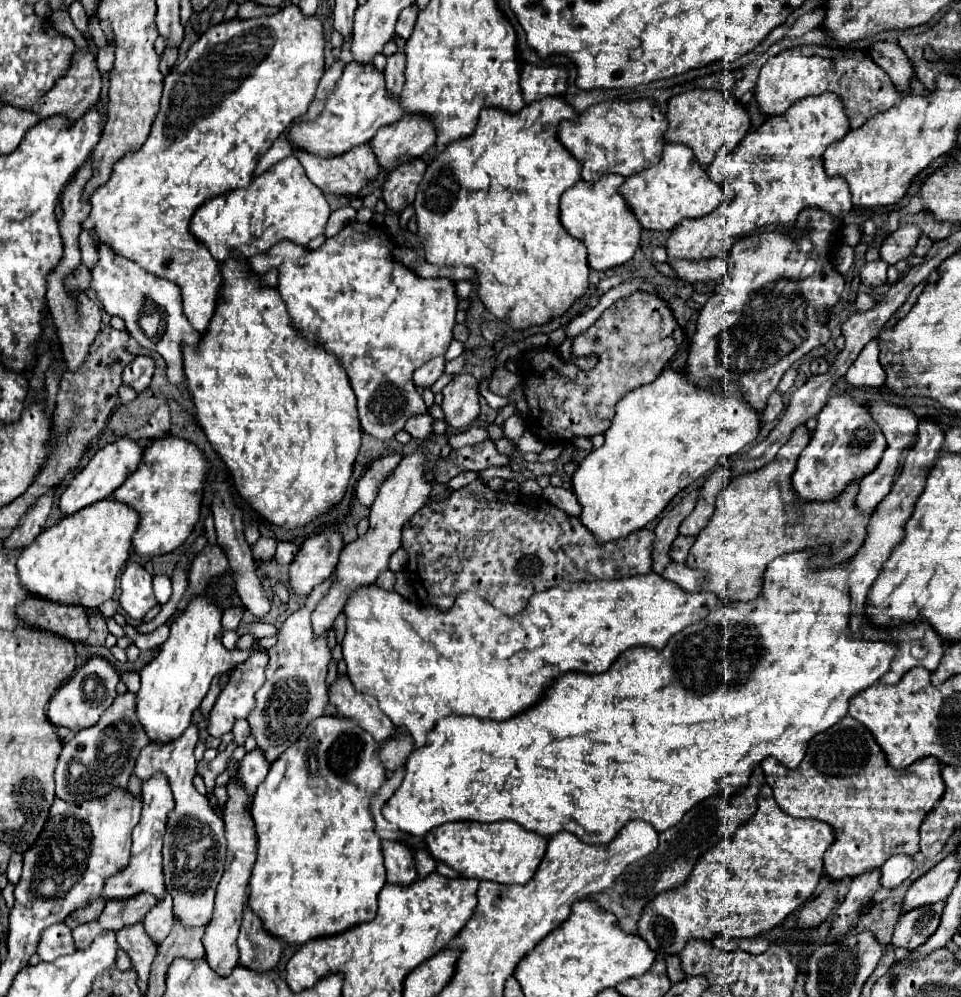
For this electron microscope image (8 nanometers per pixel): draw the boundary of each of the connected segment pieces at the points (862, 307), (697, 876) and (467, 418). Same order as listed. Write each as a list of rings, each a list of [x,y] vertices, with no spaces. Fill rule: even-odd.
[[[860,292],[858,296],[856,296],[856,302],[854,302],[854,308],[856,308],[856,312],[868,312],[868,310],[872,310],[872,308],[876,308],[876,300],[870,296],[870,294],[864,294],[864,292]]]
[[[762,784],[758,792],[758,808],[754,818],[744,822],[732,840],[712,846],[706,854],[698,858],[688,880],[672,890],[658,894],[650,900],[638,920],[638,934],[648,942],[648,946],[660,956],[680,954],[688,940],[714,940],[716,936],[728,938],[752,938],[778,926],[788,914],[792,914],[806,898],[810,898],[824,876],[822,856],[834,842],[832,826],[820,820],[802,820],[788,816],[774,802],[768,784]]]
[[[456,374],[454,380],[442,390],[442,410],[446,424],[452,430],[464,430],[480,414],[478,380],[472,374]]]

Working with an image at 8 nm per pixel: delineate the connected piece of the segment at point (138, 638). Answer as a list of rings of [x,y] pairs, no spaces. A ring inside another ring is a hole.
[[[125,624],[122,628],[140,650],[160,647],[167,640],[170,633],[170,628],[167,624],[159,626],[156,630],[148,634],[139,634],[130,624]]]

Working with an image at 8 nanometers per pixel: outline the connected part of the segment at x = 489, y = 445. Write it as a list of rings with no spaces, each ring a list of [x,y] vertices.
[[[488,438],[480,444],[452,450],[452,454],[446,460],[440,460],[434,466],[432,474],[434,474],[436,482],[450,482],[454,476],[458,476],[460,472],[466,472],[466,470],[480,472],[490,466],[508,466],[508,464],[510,464],[510,458],[500,454],[496,450],[496,444]]]

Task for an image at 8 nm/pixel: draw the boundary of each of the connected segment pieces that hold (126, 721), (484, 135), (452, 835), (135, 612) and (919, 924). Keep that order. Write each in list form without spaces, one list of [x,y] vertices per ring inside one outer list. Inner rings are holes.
[[[126,692],[124,696],[118,696],[114,700],[114,704],[110,706],[110,710],[106,710],[106,714],[102,714],[102,718],[94,726],[80,730],[72,740],[68,740],[64,744],[56,772],[54,772],[56,794],[60,798],[64,798],[66,802],[74,802],[74,800],[102,796],[112,786],[126,788],[128,778],[134,770],[136,758],[148,742],[150,742],[150,738],[146,738],[146,732],[142,730],[142,724],[138,722],[138,716],[136,716],[136,694]],[[72,764],[82,764],[84,768],[94,772],[96,778],[82,778],[82,776],[70,778]]]
[[[548,96],[548,98],[542,98],[538,102],[526,104],[518,114],[506,114],[506,110],[502,112],[498,108],[482,110],[474,134],[446,144],[446,148],[442,152],[438,152],[428,162],[426,174],[418,186],[418,194],[414,200],[416,218],[418,218],[418,236],[420,236],[420,242],[426,250],[426,260],[436,264],[436,266],[462,266],[464,264],[464,266],[474,268],[476,276],[478,276],[478,296],[484,302],[484,306],[494,316],[508,320],[508,324],[516,330],[524,330],[532,324],[544,324],[550,318],[564,314],[574,304],[574,300],[578,296],[582,296],[588,288],[590,266],[588,266],[586,246],[582,240],[572,238],[560,222],[560,196],[580,180],[580,166],[578,166],[578,160],[570,154],[570,150],[566,150],[562,146],[562,142],[558,142],[558,126],[562,120],[574,118],[574,116],[578,116],[578,110],[574,110],[574,106],[570,106],[562,96]]]
[[[448,822],[430,830],[424,840],[428,844],[428,852],[436,860],[446,862],[460,876],[500,884],[522,884],[522,880],[530,880],[548,846],[546,838],[524,830],[516,822]]]
[[[130,562],[120,578],[120,606],[134,620],[144,618],[144,614],[158,604],[152,586],[153,576],[137,563]]]
[[[936,902],[934,906],[920,906],[902,914],[896,922],[892,944],[904,946],[908,950],[924,944],[936,932],[936,922],[940,920],[942,908],[944,902]]]

